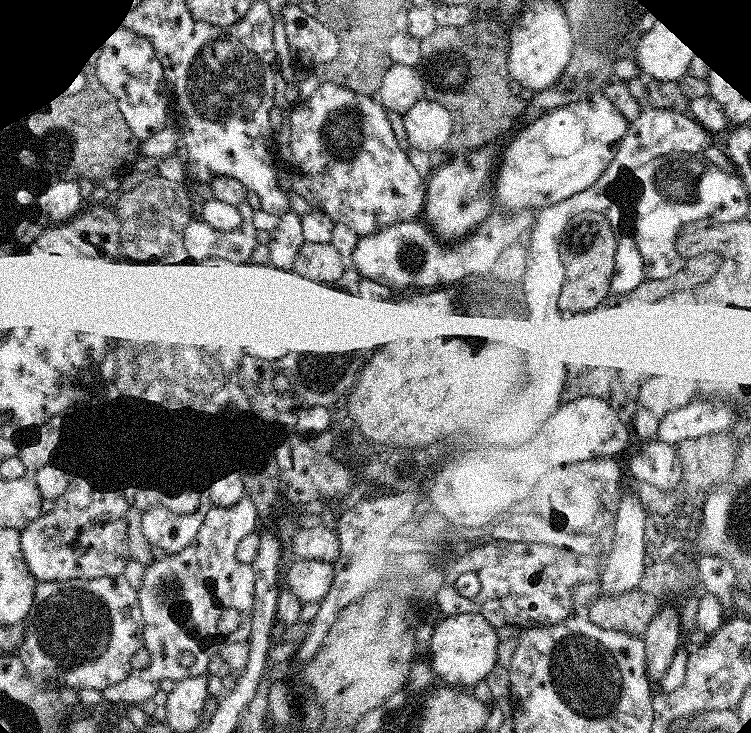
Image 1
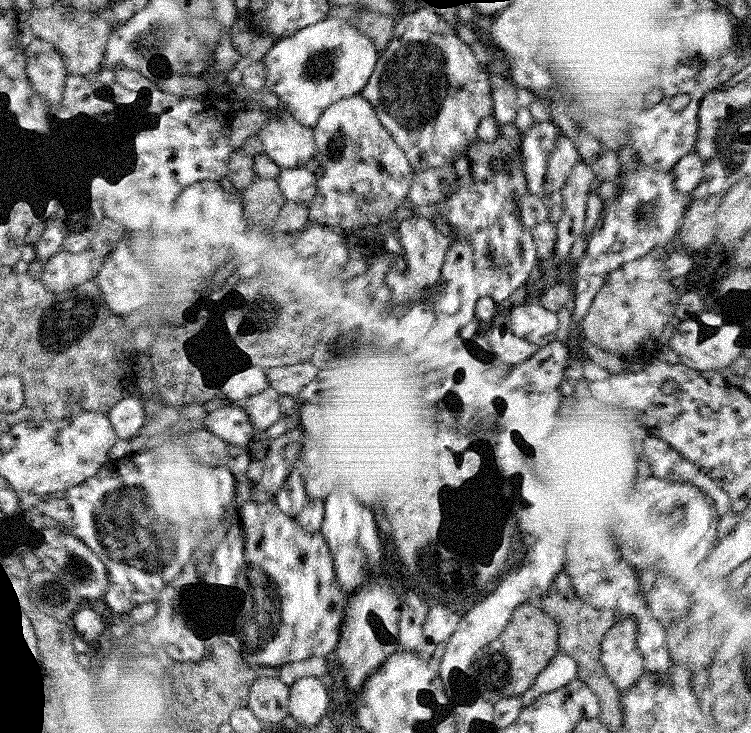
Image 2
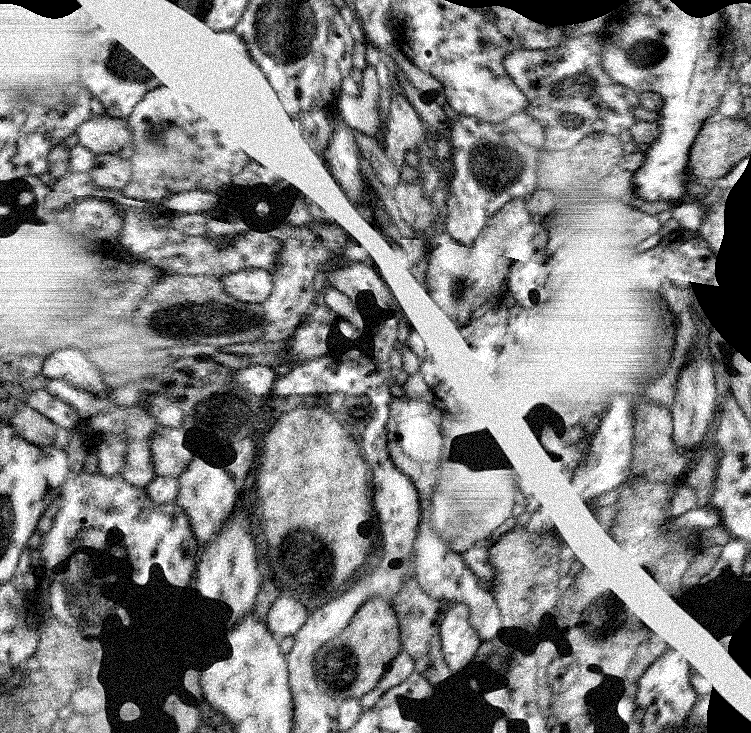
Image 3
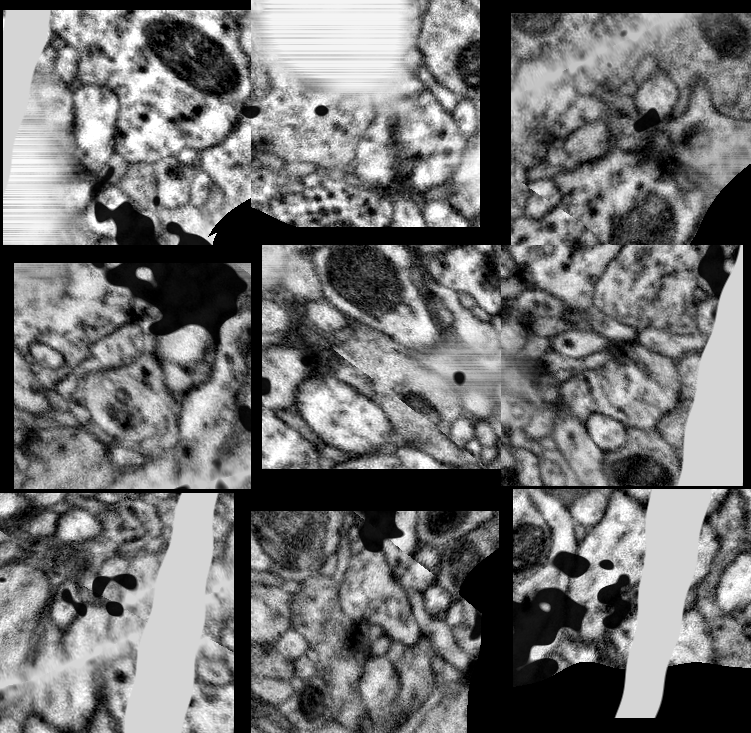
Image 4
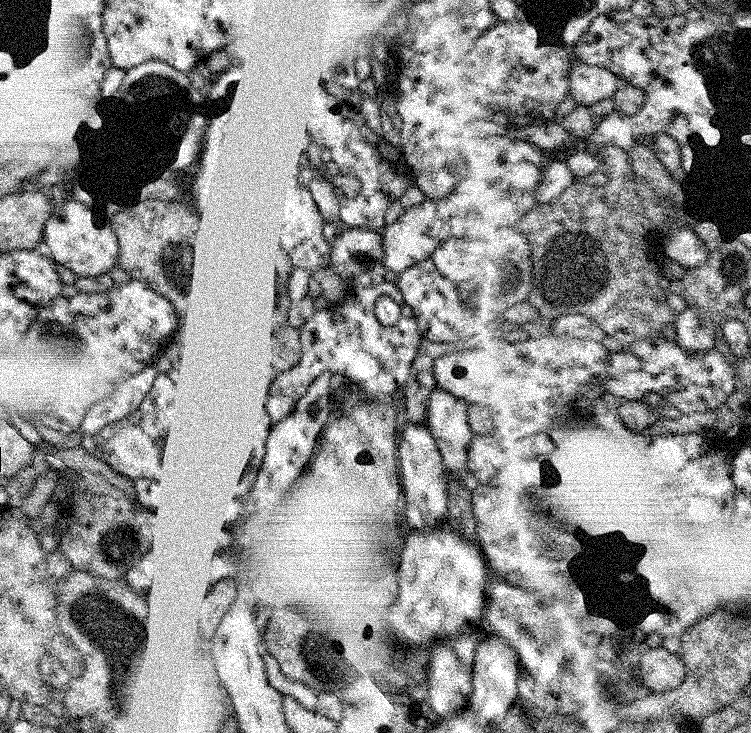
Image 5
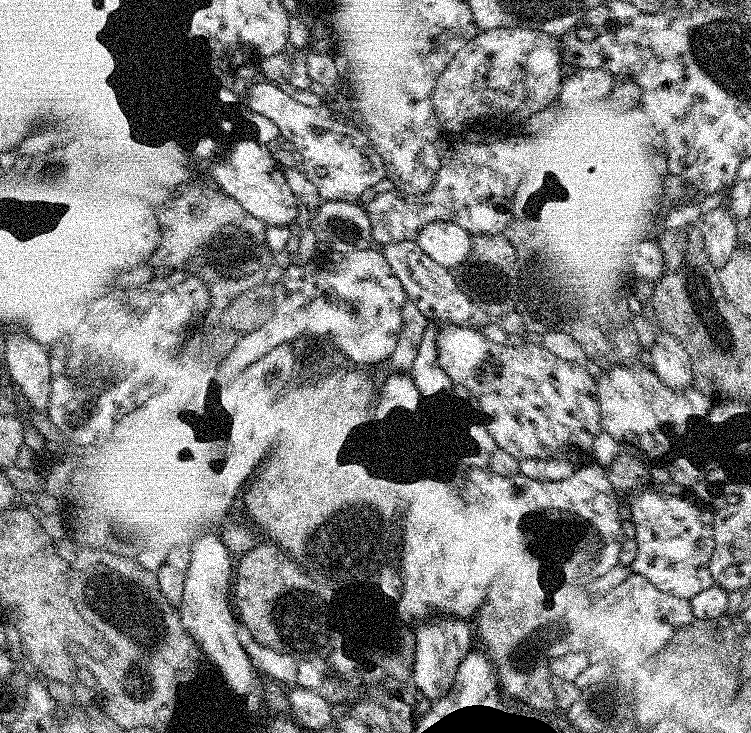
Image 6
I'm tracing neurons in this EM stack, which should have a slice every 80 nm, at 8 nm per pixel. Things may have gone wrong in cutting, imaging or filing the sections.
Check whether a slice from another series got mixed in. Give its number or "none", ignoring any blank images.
none

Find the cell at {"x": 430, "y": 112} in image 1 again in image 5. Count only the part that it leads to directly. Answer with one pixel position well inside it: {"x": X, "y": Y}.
{"x": 495, "y": 680}

